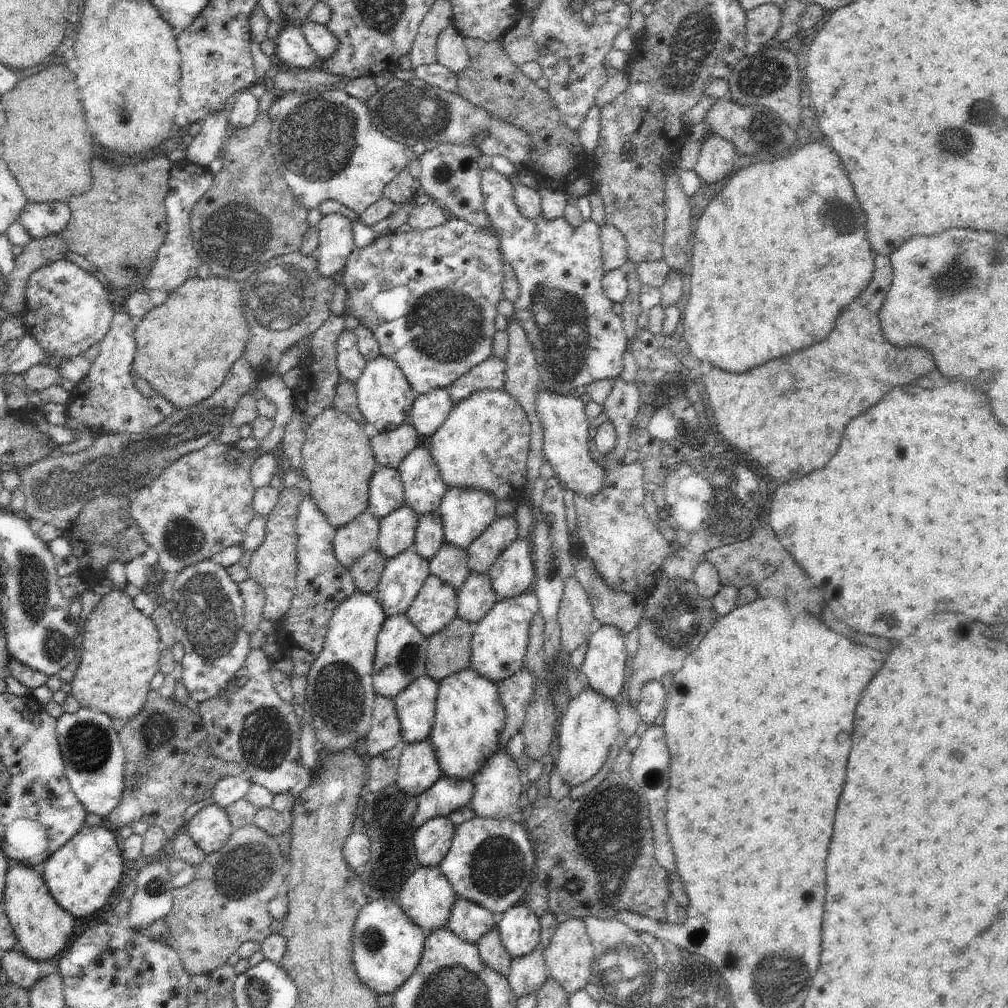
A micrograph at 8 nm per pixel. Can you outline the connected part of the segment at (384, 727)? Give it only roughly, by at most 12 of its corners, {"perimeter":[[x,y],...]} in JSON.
{"perimeter":[[376,696],[362,753],[368,761],[402,741],[395,700]]}

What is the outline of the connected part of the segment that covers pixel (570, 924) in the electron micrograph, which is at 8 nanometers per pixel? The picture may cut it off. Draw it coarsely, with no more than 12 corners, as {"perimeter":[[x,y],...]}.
{"perimeter":[[584,920],[559,924],[543,951],[547,975],[574,994],[591,982]]}

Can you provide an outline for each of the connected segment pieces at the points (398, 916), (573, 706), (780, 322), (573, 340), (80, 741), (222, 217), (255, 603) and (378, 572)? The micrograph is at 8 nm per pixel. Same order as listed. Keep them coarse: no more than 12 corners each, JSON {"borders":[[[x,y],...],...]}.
{"borders":[[[370,901],[352,936],[358,980],[393,995],[427,933],[396,901]],[[586,685],[558,722],[556,768],[575,788],[608,768],[618,700]],[[842,160],[742,164],[692,234],[685,352],[828,338],[875,254]],[[481,190],[516,272],[516,320],[554,394],[620,377],[600,226],[525,218]],[[110,716],[57,718],[65,778],[86,813],[122,799],[126,754]],[[271,119],[224,143],[189,215],[215,277],[299,251],[308,208],[270,149]],[[252,578],[240,583],[243,630],[252,635],[263,620],[265,593]],[[375,543],[350,569],[355,588],[374,594],[387,559]]]}

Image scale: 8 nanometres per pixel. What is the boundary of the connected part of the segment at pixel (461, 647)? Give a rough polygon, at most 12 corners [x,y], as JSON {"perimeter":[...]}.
{"perimeter":[[456,616],[427,638],[436,682],[469,666],[476,625]]}

